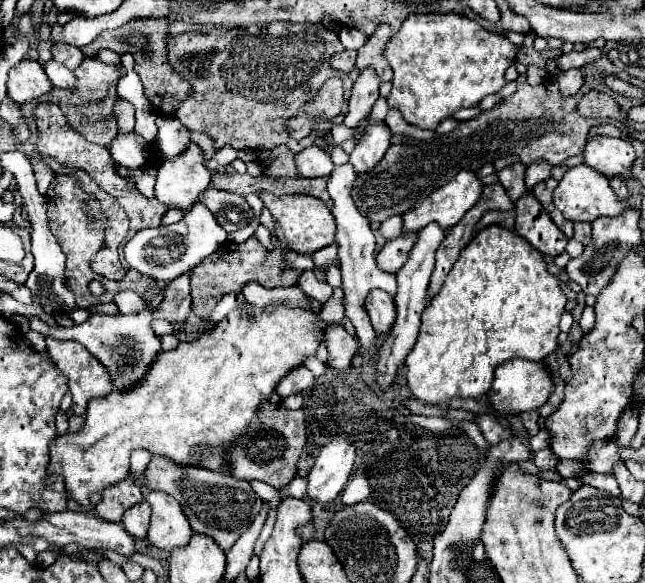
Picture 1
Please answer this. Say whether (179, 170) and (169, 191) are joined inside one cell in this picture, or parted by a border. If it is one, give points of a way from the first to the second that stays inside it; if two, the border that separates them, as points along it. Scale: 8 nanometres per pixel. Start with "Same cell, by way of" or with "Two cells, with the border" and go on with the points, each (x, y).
Same cell, by way of (178, 181)

